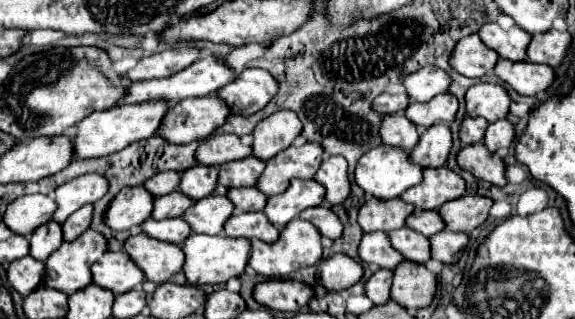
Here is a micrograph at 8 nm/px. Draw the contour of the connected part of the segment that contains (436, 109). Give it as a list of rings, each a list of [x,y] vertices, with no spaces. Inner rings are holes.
[[[440,93],[426,103],[410,103],[406,107],[406,117],[416,127],[426,129],[438,121],[452,123],[456,111],[458,111],[458,99],[450,93]]]

